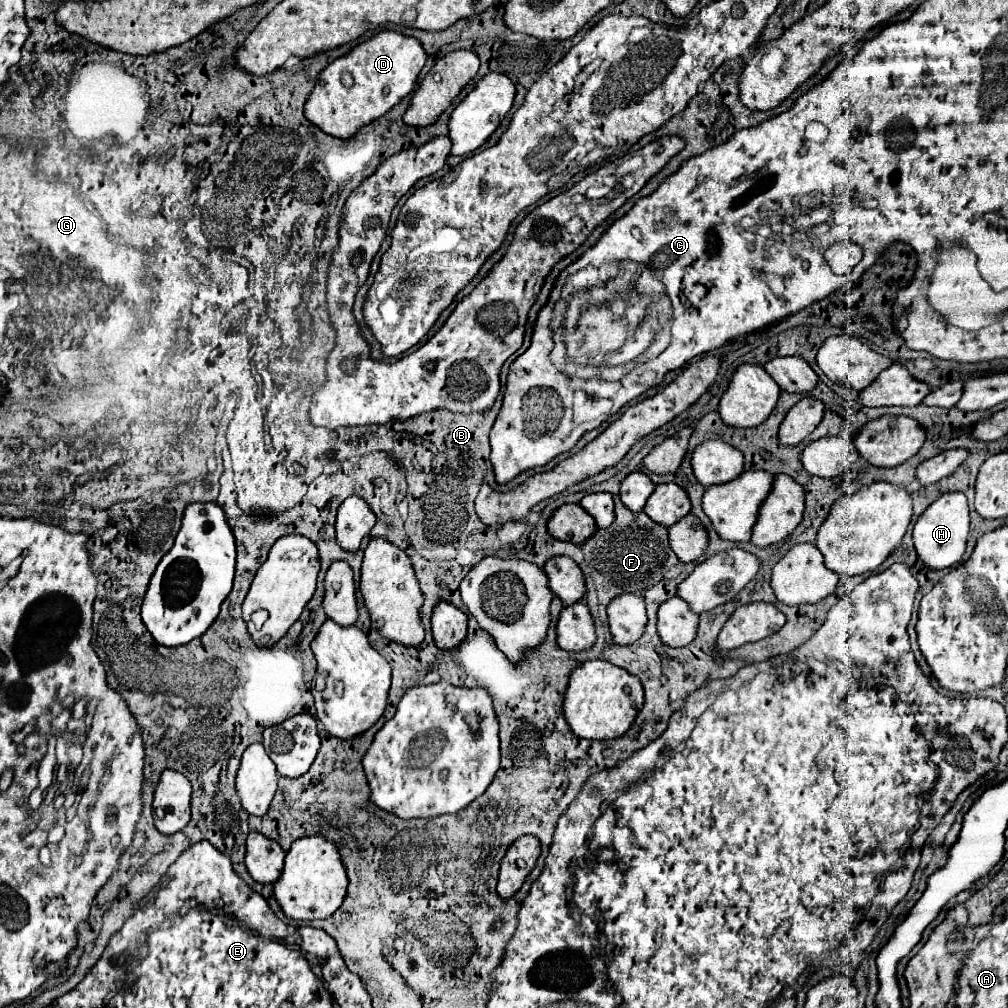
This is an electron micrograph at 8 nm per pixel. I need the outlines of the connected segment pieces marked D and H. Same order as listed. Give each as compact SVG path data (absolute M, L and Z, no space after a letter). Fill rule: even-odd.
M383 30L377 36L355 46L349 54L331 62L319 74L315 90L305 102L305 118L329 136L349 140L359 132L361 126L381 118L413 90L419 72L425 66L425 60L427 54L417 38L409 38L393 30ZM343 72L353 74L355 86L345 88L341 84Z
M951 492L939 496L917 520L913 528L913 542L919 558L933 570L943 570L949 566L955 566L961 562L965 552L965 542L969 534L971 518L969 518L969 506L967 496L963 492Z

